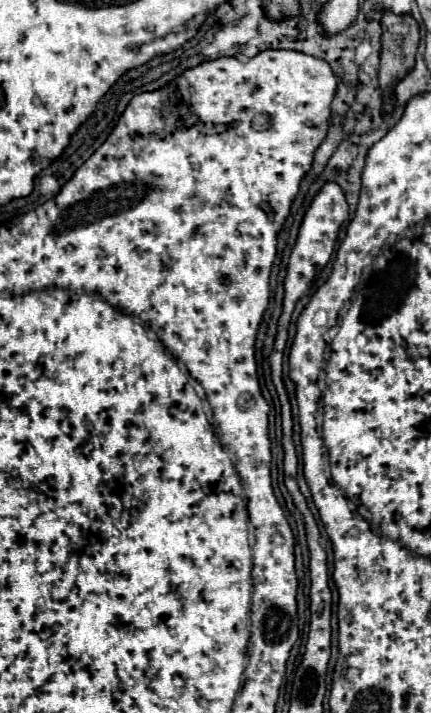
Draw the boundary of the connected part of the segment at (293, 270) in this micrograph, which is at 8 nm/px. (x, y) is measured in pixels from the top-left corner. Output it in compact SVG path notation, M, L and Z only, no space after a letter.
M326 181L322 185L322 189L316 193L316 197L312 199L308 211L304 213L304 219L302 219L302 225L300 225L300 231L298 231L298 239L296 239L296 245L292 249L292 255L290 255L290 261L288 261L288 269L286 269L286 277L284 279L284 311L282 311L282 315L278 319L278 335L276 335L276 341L274 341L274 351L270 353L270 369L272 369L272 383L274 383L274 387L278 391L278 397L280 397L280 403L282 403L283 463L288 491L292 487L298 489L298 485L296 485L298 457L296 457L296 449L294 449L292 441L293 419L291 405L288 403L288 395L286 395L286 389L284 389L284 383L282 383L282 357L284 357L284 347L286 347L286 339L288 339L288 331L286 329L288 329L290 313L292 313L296 301L310 289L316 273L323 270L324 265L330 261L336 237L338 237L340 223L344 223L346 219L348 219L348 203L346 203L342 187L338 183L334 183L334 181Z

